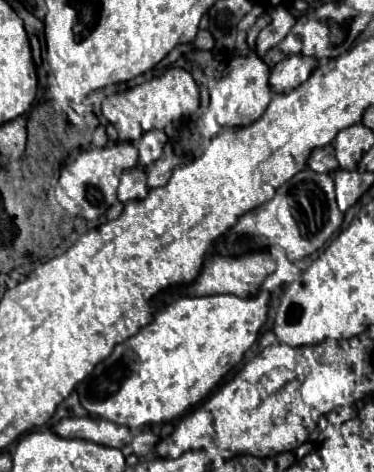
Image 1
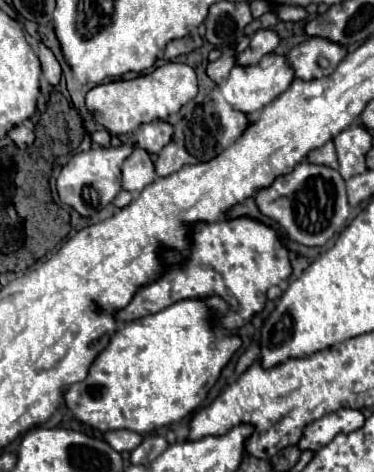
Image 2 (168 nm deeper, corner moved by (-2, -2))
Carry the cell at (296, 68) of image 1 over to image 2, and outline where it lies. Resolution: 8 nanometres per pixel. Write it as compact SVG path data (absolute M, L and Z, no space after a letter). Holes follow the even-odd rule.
M307 37L303 43L291 49L287 59L295 69L295 77L311 81L323 75L331 75L345 55L347 49L343 49L343 45L335 45L333 41L323 41L323 37ZM323 57L329 61L329 67L319 65Z

